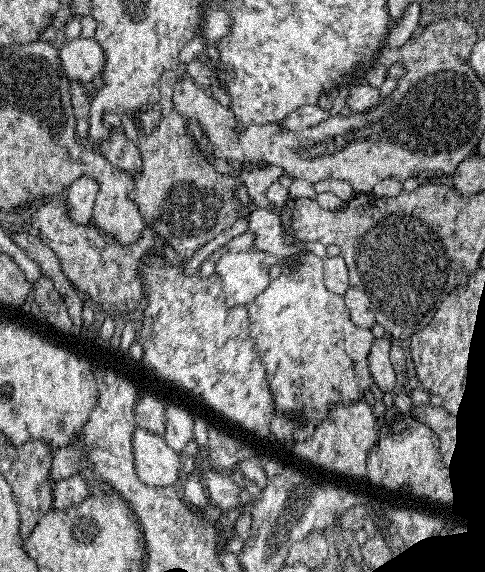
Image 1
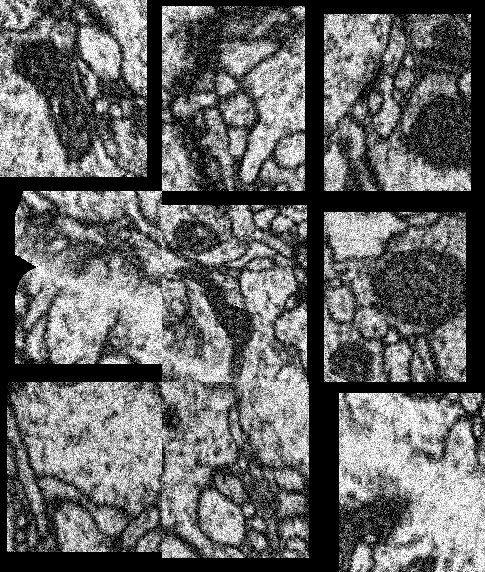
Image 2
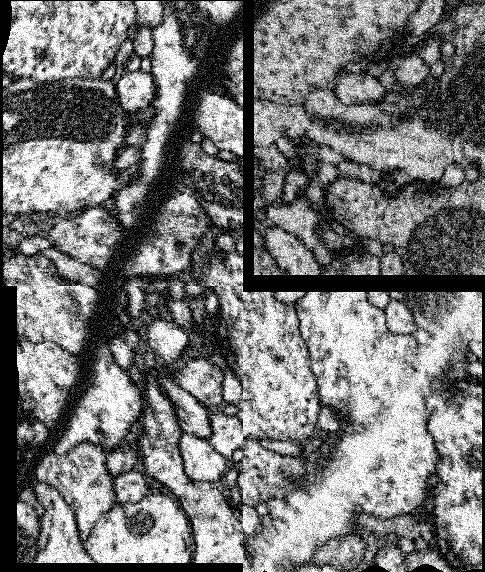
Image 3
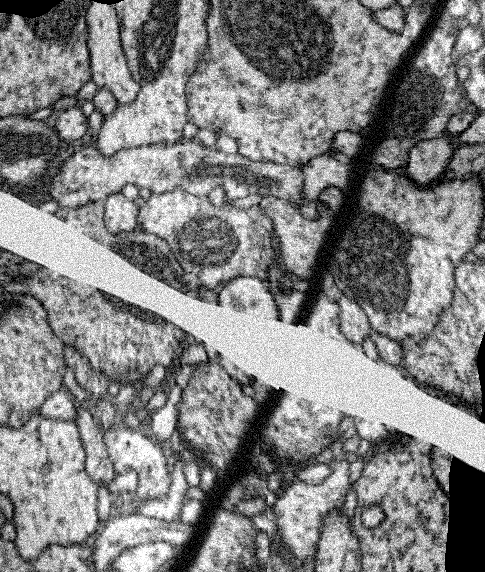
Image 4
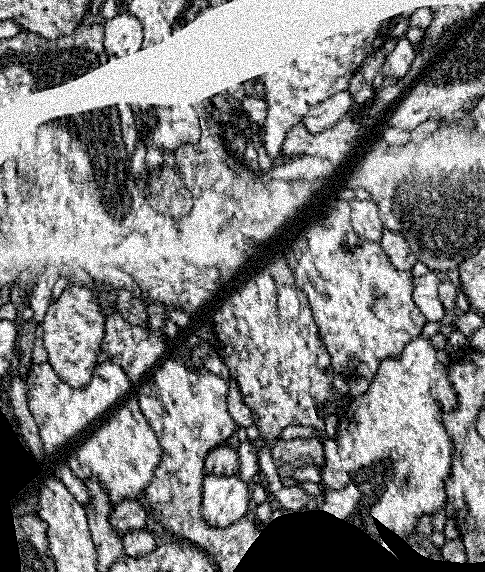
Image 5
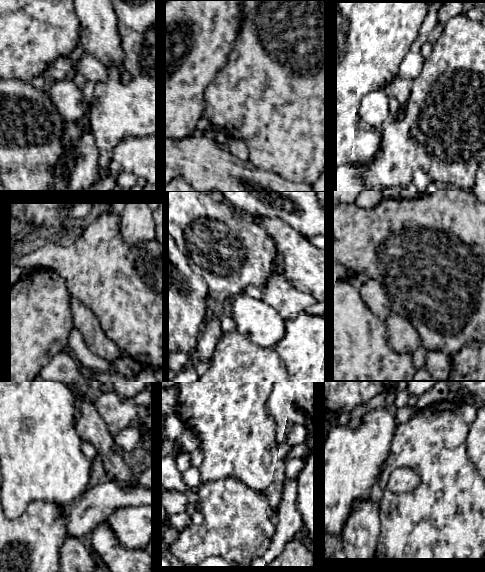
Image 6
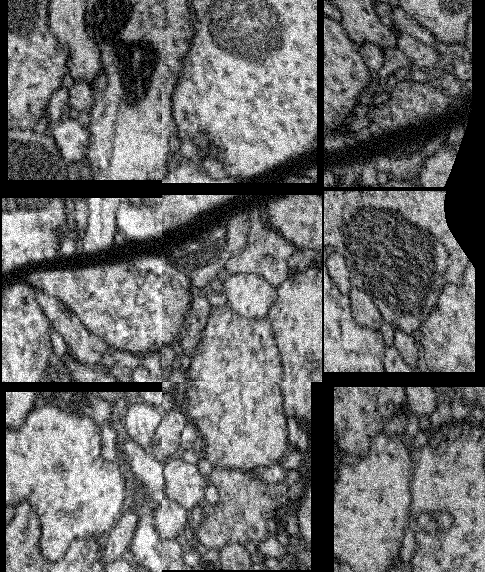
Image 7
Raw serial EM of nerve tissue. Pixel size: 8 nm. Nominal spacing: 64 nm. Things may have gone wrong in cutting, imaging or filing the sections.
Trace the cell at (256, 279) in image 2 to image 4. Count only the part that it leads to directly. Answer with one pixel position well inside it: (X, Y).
(244, 301)

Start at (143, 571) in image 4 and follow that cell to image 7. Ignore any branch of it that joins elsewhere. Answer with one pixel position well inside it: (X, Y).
(165, 521)

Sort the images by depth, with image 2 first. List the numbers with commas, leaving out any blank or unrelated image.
2, 5, 1, 3, 7, 6, 4

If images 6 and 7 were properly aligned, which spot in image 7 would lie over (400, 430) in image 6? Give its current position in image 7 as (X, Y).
(416, 463)

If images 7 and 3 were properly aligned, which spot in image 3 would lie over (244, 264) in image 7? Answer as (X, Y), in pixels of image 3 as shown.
(283, 219)

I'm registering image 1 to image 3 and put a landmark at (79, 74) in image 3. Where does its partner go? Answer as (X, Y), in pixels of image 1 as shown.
(14, 39)

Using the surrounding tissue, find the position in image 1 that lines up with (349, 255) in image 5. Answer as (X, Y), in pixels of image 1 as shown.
(314, 306)

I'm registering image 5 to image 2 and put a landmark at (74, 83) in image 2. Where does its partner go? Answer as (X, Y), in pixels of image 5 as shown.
(113, 127)

